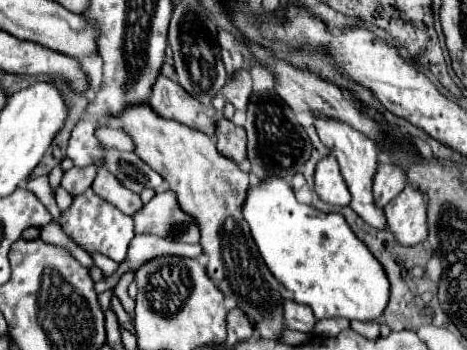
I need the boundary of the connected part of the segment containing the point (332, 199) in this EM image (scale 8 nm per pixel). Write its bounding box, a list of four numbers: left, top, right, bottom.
[315,156,351,206]

